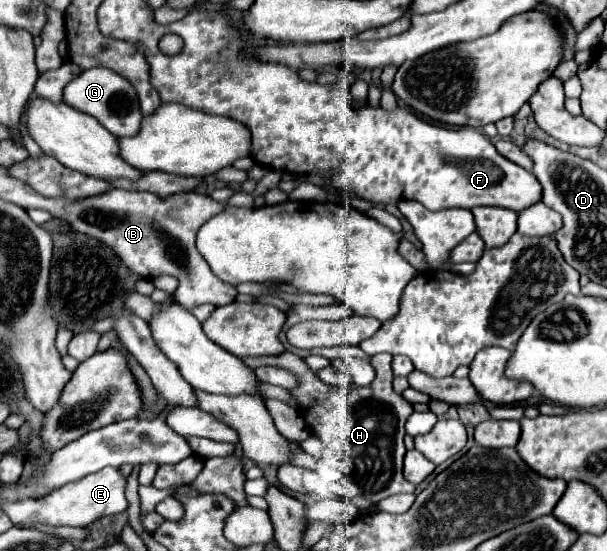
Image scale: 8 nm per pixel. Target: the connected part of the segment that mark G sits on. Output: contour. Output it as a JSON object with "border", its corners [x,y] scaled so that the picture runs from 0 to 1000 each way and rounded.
{"border":[[[148,123],[138,127],[129,142],[122,142],[109,160],[105,160],[105,185],[138,207],[155,211],[175,236],[181,236],[188,247],[204,250],[231,240],[231,221],[234,221],[234,203],[227,192],[224,163],[221,156],[201,142],[198,134],[178,127],[178,123]]]}

